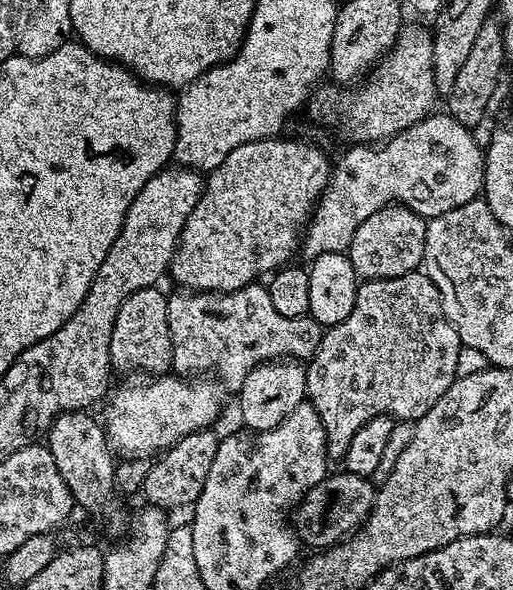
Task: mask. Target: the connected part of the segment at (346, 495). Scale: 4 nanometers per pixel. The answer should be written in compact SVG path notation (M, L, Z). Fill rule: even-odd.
M341 471L339 473L339 475L333 475L334 473L326 474L325 479L323 481L319 481L314 487L312 487L312 489L310 489L309 492L307 492L306 495L301 498L300 503L296 504L295 512L297 511L297 516L295 516L294 519L292 516L291 523L297 532L300 542L304 544L304 546L306 543L307 546L313 547L309 549L324 549L327 547L332 547L334 543L340 543L342 539L353 534L353 532L356 531L361 526L361 524L365 522L366 516L369 515L369 511L373 507L373 501L376 495L376 486L374 485L373 481L370 478L359 474L351 474L346 471Z

